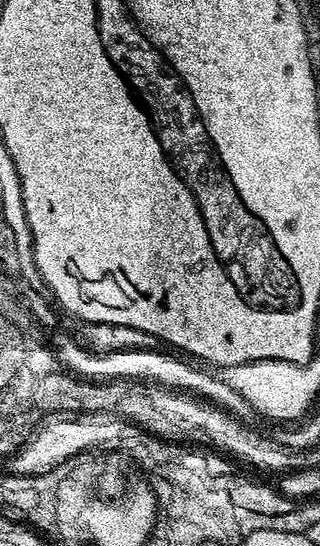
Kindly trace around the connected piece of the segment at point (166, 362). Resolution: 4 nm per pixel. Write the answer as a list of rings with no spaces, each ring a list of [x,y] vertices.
[[[57,336],[54,342],[58,345],[58,353],[61,354],[62,363],[66,364],[77,376],[98,381],[137,380],[155,383],[157,386],[173,391],[197,395],[245,423],[249,422],[250,418],[255,418],[256,414],[250,403],[240,393],[236,393],[230,385],[222,382],[219,376],[213,372],[210,374],[196,369],[178,359],[180,357],[175,354],[172,356],[156,351],[146,351],[144,347],[98,354],[91,350],[86,351],[68,337]]]

